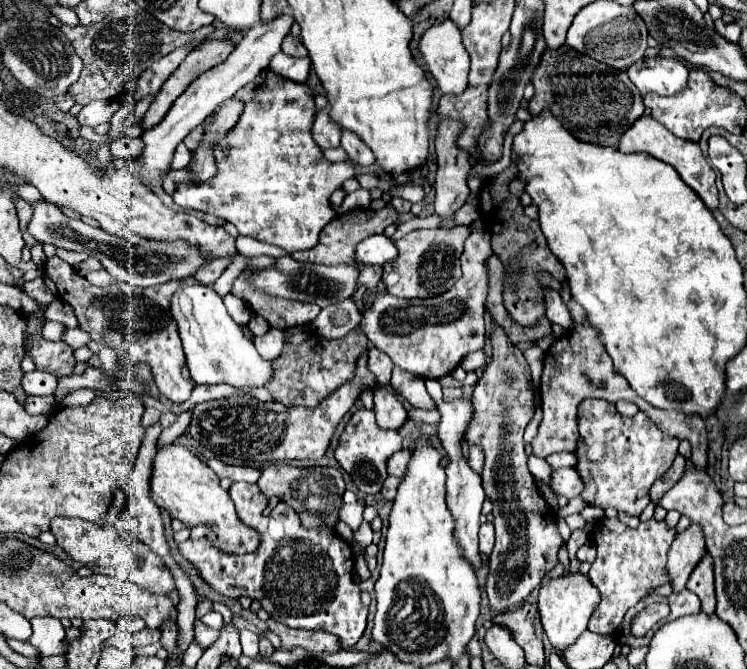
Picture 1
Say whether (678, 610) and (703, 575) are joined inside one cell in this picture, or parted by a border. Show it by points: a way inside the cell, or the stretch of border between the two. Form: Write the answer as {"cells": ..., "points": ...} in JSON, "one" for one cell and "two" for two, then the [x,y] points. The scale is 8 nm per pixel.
{"cells":"two","points":[[686,588],[689,589],[689,591],[693,591],[693,593],[695,593],[695,595],[697,595],[697,597],[700,599],[702,610]]}

